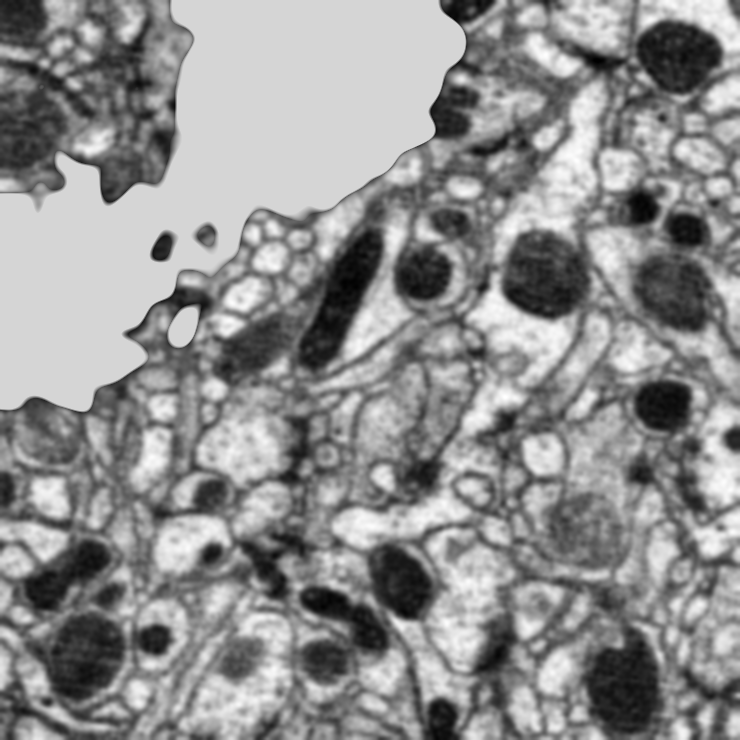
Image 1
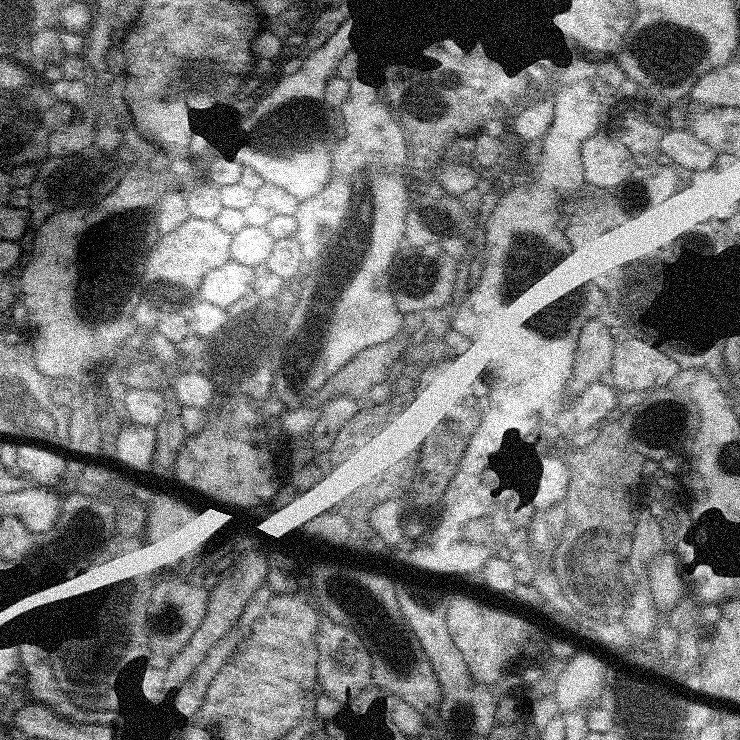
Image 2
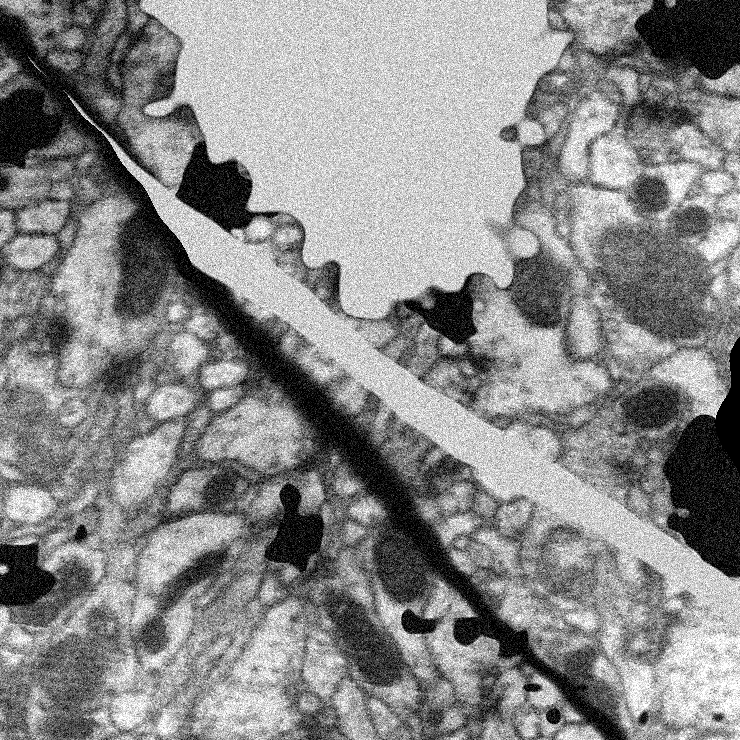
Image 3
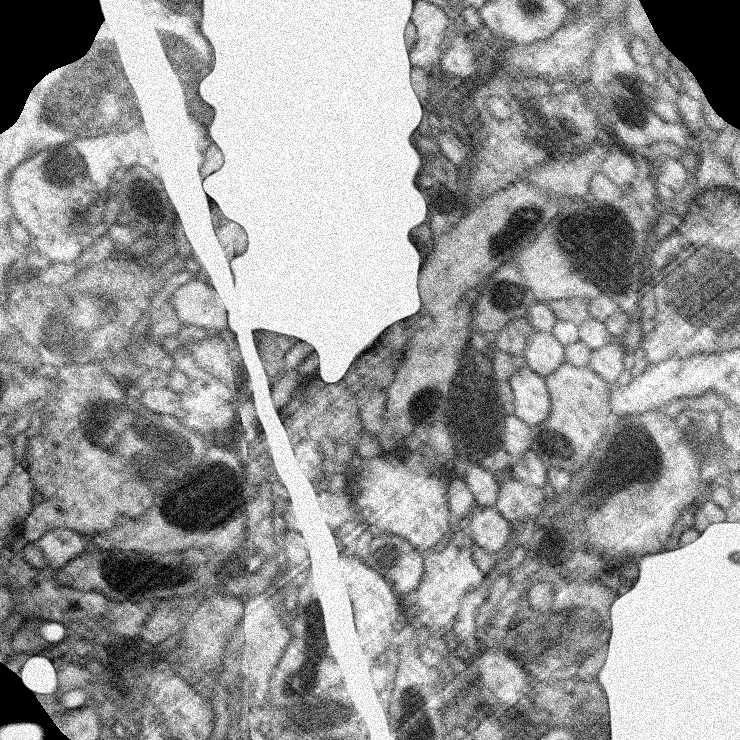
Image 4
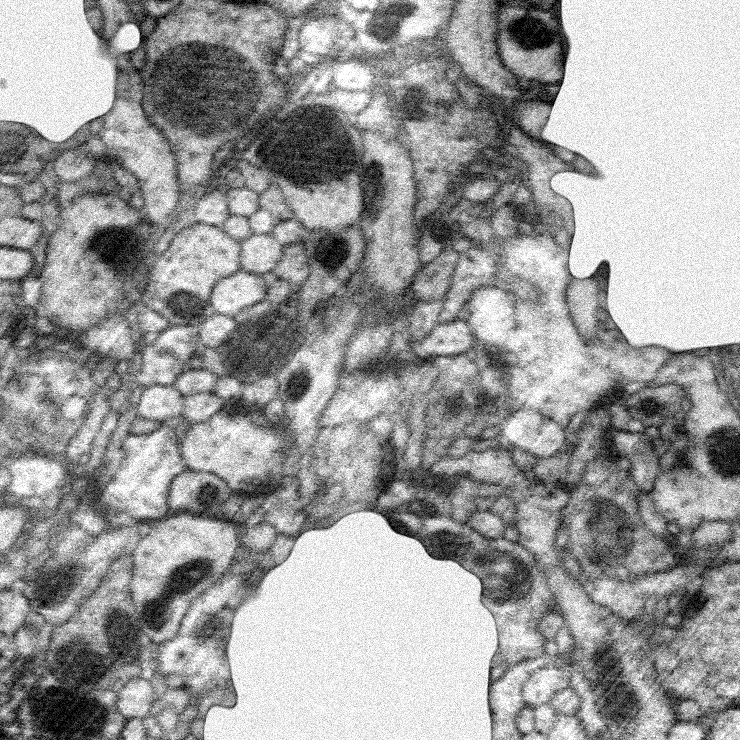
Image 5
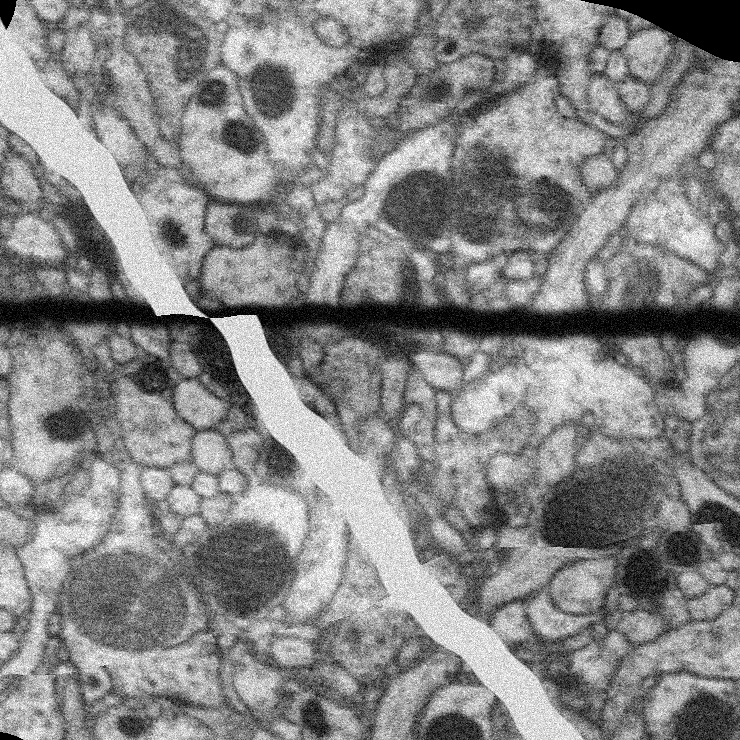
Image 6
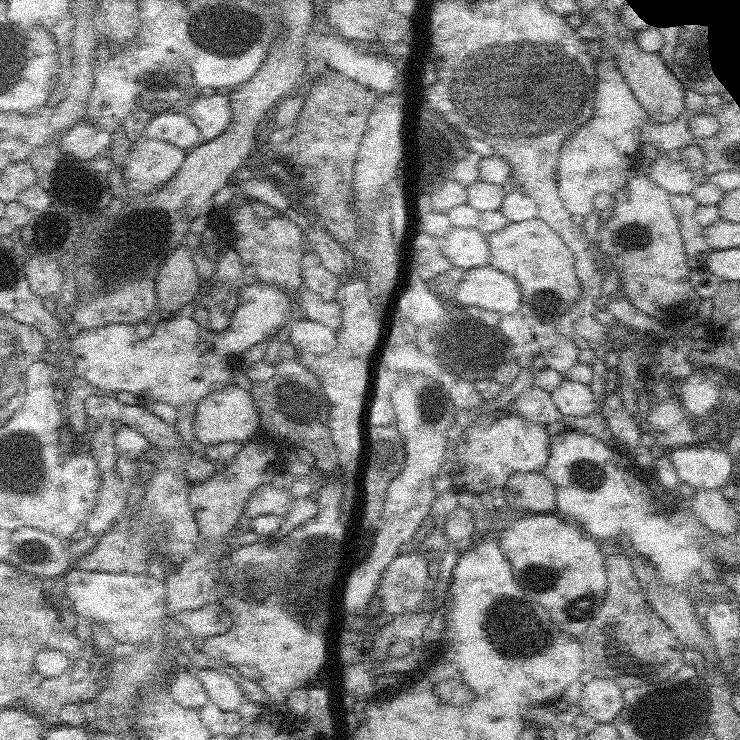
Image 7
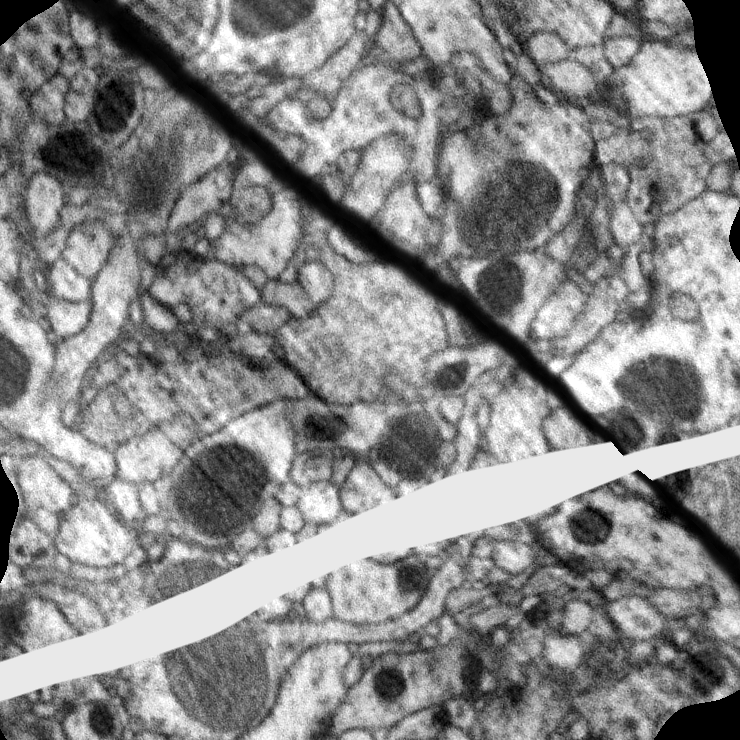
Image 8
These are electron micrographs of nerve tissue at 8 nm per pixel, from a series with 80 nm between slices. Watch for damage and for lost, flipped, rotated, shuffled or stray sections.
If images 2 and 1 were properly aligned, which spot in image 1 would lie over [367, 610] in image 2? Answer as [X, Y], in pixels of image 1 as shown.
[346, 616]

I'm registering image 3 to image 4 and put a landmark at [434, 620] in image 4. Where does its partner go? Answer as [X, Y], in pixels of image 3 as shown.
[119, 510]

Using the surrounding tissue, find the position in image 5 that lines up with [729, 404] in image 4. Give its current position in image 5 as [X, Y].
[102, 145]

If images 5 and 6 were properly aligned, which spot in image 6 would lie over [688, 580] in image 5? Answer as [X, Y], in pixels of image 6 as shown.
[724, 259]

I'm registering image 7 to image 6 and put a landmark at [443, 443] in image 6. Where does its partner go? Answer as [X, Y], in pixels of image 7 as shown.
[292, 271]

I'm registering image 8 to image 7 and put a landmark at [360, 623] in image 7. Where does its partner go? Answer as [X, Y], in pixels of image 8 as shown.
[581, 266]

